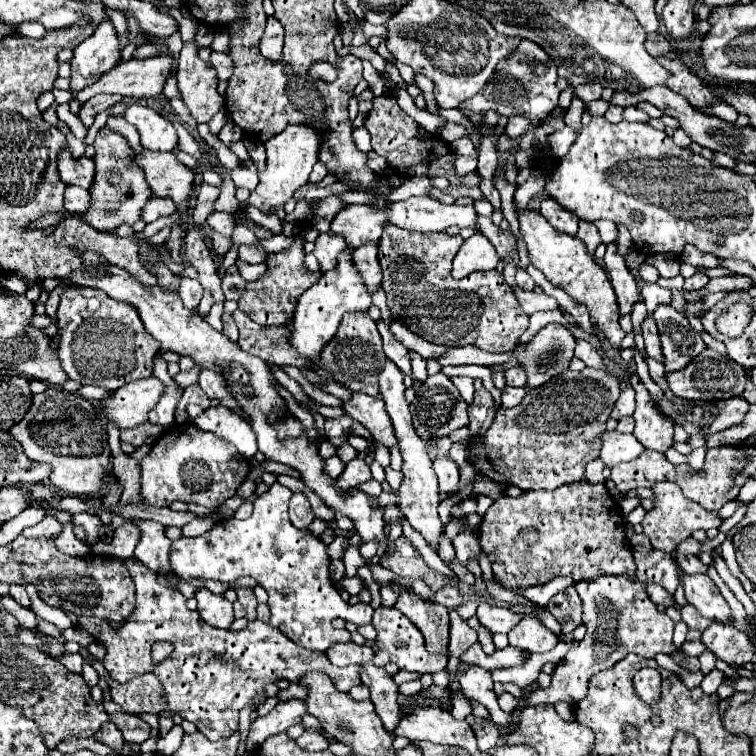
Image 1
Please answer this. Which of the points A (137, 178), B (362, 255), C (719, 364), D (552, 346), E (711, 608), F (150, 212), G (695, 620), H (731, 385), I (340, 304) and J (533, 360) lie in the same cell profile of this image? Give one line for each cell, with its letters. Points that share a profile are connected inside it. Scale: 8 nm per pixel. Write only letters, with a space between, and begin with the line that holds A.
A
B
C H
D J
E
F
G
I

